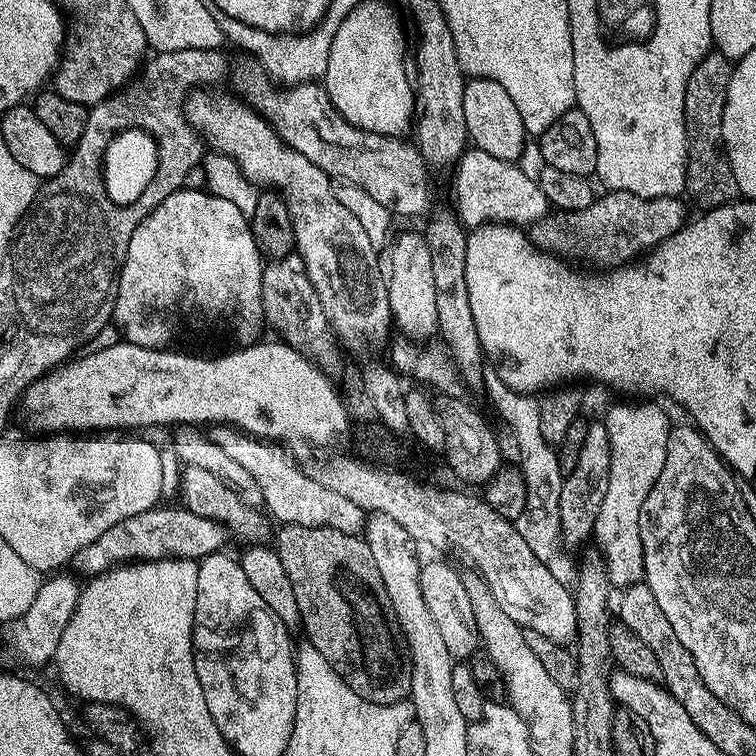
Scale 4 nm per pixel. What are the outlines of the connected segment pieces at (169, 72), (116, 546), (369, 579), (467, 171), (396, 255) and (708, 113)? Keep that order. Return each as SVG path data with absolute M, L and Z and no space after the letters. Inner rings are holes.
M218 48L156 52L153 60L149 59L139 69L138 75L129 80L119 92L113 92L102 102L88 108L88 121L82 138L71 149L64 169L57 176L47 177L39 185L36 199L27 209L15 236L18 242L18 250L15 251L16 298L21 321L27 331L44 335L70 335L79 333L79 328L85 328L88 332L100 332L104 323L113 319L120 271L126 250L130 250L130 238L134 238L134 230L138 230L141 222L163 200L183 188L186 174L200 166L206 155L206 145L200 133L192 127L188 115L184 113L184 101L193 90L201 86L212 86L208 84L218 83L227 74L228 60L224 54ZM131 128L142 130L156 139L158 170L150 186L146 186L146 190L142 190L142 194L132 204L115 204L104 189L104 152L119 132Z
M157 506L142 514L134 514L118 526L106 530L106 534L96 538L90 546L86 546L76 556L75 571L81 577L91 578L107 572L110 568L118 568L125 564L147 562L150 560L194 560L201 561L204 557L221 551L224 543L230 540L227 528L218 520L202 518L189 508L164 508Z
M285 524L275 533L274 547L278 558L282 558L282 566L286 569L286 574L290 578L290 586L294 586L294 598L298 598L300 628L302 632L308 635L305 636L307 643L312 644L314 650L318 650L318 654L322 654L324 663L331 666L333 672L337 672L340 678L346 682L346 686L350 690L354 690L354 694L360 696L366 702L397 704L399 700L409 699L412 691L412 659L408 657L408 644L400 633L400 627L394 614L394 606L390 602L390 594L386 594L382 574L378 574L378 562L374 562L374 554L370 554L370 546L367 540L359 535L342 534L342 530L334 530L333 528L311 528L310 526Z
M473 147L456 160L454 170L456 170L456 210L454 212L465 229L475 230L489 222L529 226L549 215L550 205L546 194L542 194L537 181L526 178L526 174L522 174L519 163L508 163L484 153L478 147Z
M418 231L404 232L396 241L391 241L392 249L386 256L386 279L388 282L388 297L392 311L392 323L401 337L417 342L428 342L439 333L438 309L435 301L434 275L431 269L430 246L425 237Z
M715 50L709 51L707 56L694 66L694 74L690 74L690 82L686 82L686 102L684 103L684 125L688 139L688 161L686 162L686 178L684 186L687 195L692 195L696 204L701 204L701 209L721 208L723 204L731 204L740 196L740 187L732 173L728 161L728 153L724 150L724 135L722 134L722 118L726 110L726 94L730 90L733 61Z

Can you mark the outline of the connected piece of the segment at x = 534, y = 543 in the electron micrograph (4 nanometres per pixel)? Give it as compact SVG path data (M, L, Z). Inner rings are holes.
M495 370L485 371L484 386L488 396L496 403L496 412L504 419L506 427L512 431L516 439L516 452L520 455L518 467L526 482L526 506L522 514L515 520L518 534L526 540L526 546L534 550L534 554L548 567L554 578L568 582L574 576L574 560L563 552L560 538L560 511L558 498L562 494L565 473L560 471L560 463L556 457L557 449L542 438L540 422L540 402L535 395L519 392L502 382Z

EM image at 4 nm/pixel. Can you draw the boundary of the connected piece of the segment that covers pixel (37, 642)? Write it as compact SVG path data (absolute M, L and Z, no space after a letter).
M56 574L45 579L33 605L21 617L7 625L9 646L16 651L18 659L25 660L28 664L51 665L56 659L58 642L62 642L62 634L66 634L70 618L74 618L74 610L80 601L82 588L81 585L76 585L75 575L60 575L64 574Z

